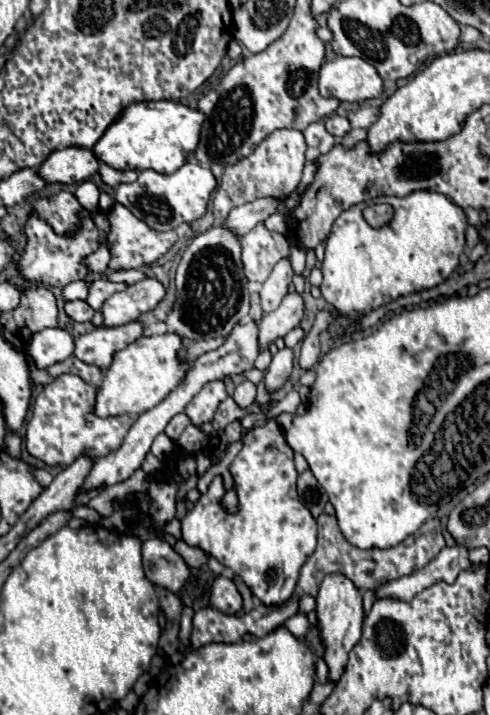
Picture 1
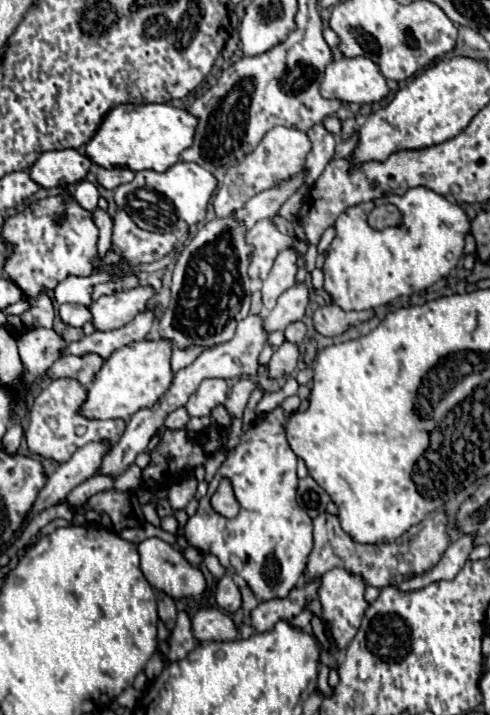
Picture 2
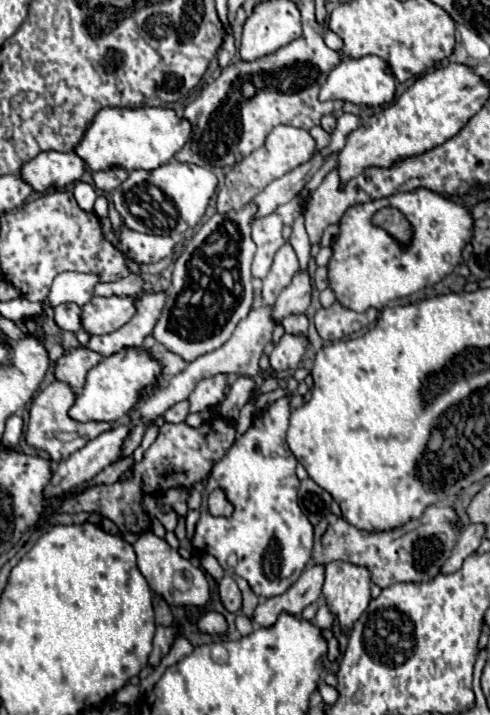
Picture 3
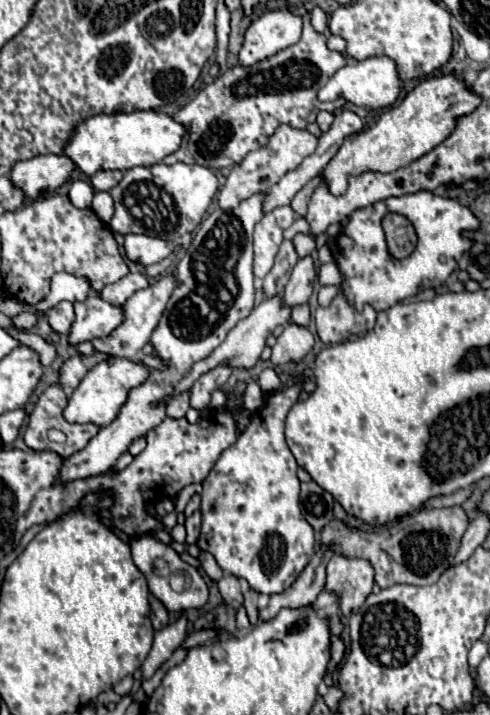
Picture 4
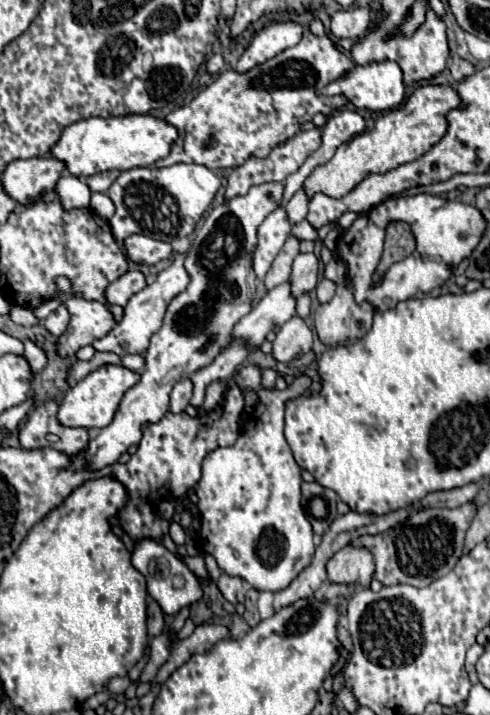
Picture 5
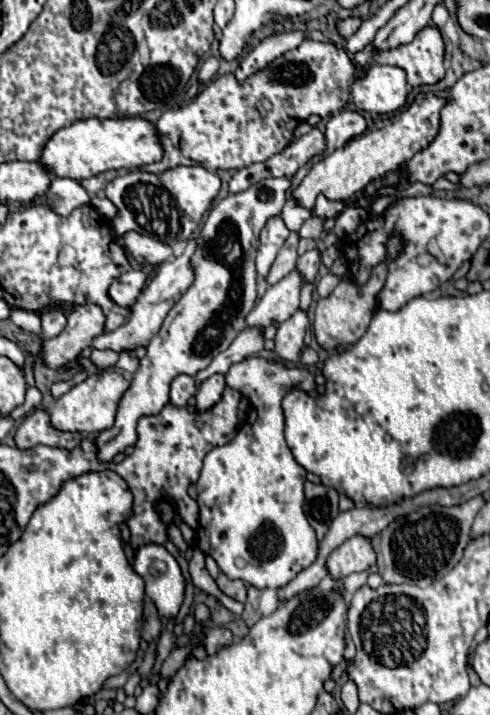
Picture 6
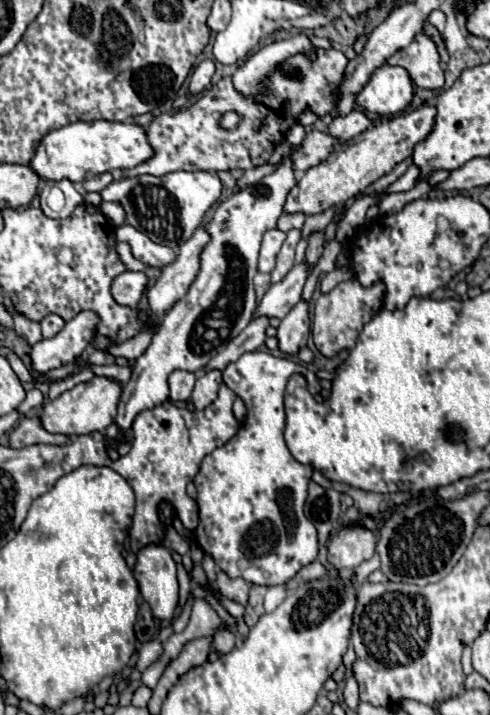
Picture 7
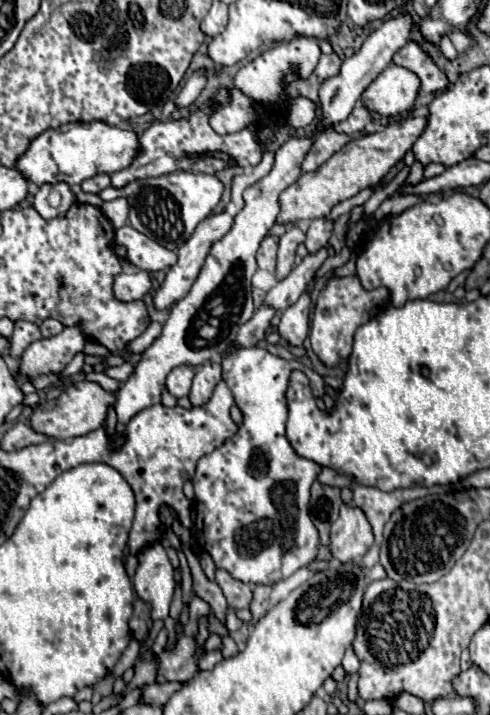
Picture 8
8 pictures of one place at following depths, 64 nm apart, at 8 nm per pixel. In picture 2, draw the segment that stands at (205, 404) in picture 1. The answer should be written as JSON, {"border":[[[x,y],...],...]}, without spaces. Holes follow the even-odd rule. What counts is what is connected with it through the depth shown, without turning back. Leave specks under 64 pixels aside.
{"border":[[[220,378],[204,380],[186,404],[188,414],[192,418],[210,416],[210,412],[220,404],[220,400],[226,400],[226,392],[228,392],[228,386],[224,380],[220,380]]]}

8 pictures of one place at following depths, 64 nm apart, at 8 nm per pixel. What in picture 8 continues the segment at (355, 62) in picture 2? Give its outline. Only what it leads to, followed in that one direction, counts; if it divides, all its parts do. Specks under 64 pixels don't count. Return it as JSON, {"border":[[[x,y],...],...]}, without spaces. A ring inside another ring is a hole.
{"border":[[[386,66],[380,76],[362,92],[360,104],[380,116],[396,116],[414,106],[420,80],[402,66]]]}

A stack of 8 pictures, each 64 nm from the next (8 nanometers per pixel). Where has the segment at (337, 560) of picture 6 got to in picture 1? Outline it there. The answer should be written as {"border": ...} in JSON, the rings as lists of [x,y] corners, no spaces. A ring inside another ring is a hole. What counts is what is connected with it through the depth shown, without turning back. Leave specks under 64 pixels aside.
{"border":[[[330,574],[330,576],[324,578],[324,582],[320,586],[320,592],[318,592],[318,598],[316,598],[316,614],[318,614],[320,638],[324,642],[324,660],[326,660],[328,670],[330,670],[328,682],[338,682],[340,676],[344,674],[346,664],[348,664],[350,650],[360,642],[362,620],[364,620],[362,594],[342,574]]]}

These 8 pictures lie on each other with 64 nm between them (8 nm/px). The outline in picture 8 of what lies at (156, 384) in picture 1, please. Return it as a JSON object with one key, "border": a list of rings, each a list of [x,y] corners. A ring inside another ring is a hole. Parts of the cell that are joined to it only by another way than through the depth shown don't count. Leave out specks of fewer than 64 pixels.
{"border":[[[76,382],[72,386],[68,386],[56,400],[48,400],[44,404],[38,404],[32,412],[30,418],[30,426],[36,432],[42,432],[50,438],[76,438],[76,436],[84,436],[96,428],[102,428],[106,424],[106,416],[108,416],[108,408],[114,406],[114,392],[104,390],[98,382]]]}

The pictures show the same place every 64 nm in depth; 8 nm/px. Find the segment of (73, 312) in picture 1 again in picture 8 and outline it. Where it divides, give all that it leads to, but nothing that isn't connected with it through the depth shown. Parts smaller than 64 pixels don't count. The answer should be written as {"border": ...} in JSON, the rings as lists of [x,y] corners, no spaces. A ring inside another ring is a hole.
{"border":[[[48,318],[48,320],[44,320],[42,322],[42,326],[40,326],[40,330],[42,330],[42,336],[44,338],[52,338],[52,336],[56,336],[58,332],[62,332],[62,324],[60,324],[60,320],[54,320],[54,318]]]}

